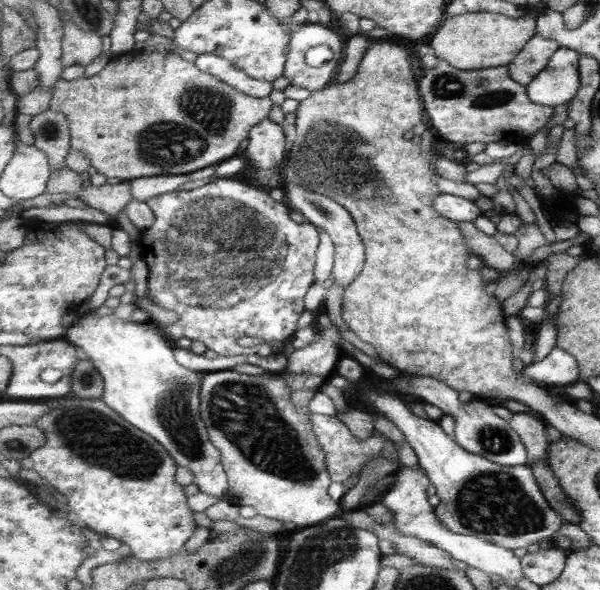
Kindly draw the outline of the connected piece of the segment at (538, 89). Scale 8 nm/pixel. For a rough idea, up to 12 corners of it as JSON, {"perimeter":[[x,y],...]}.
{"perimeter":[[559,48],[527,85],[549,107],[570,105],[581,86],[580,53]]}

